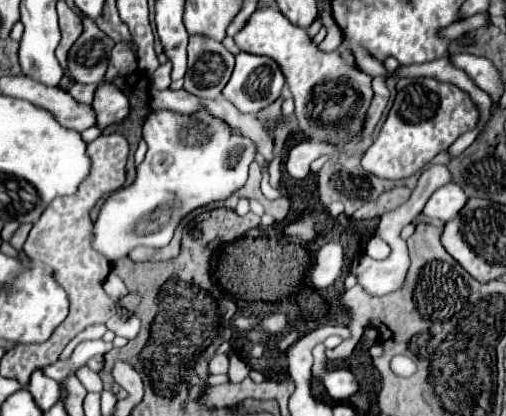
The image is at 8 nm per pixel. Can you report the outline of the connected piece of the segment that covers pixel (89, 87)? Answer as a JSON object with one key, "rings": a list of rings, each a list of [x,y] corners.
{"rings":[[[73,84],[73,86],[69,88],[69,94],[71,94],[79,104],[91,104],[95,88],[97,88],[95,84]]]}

